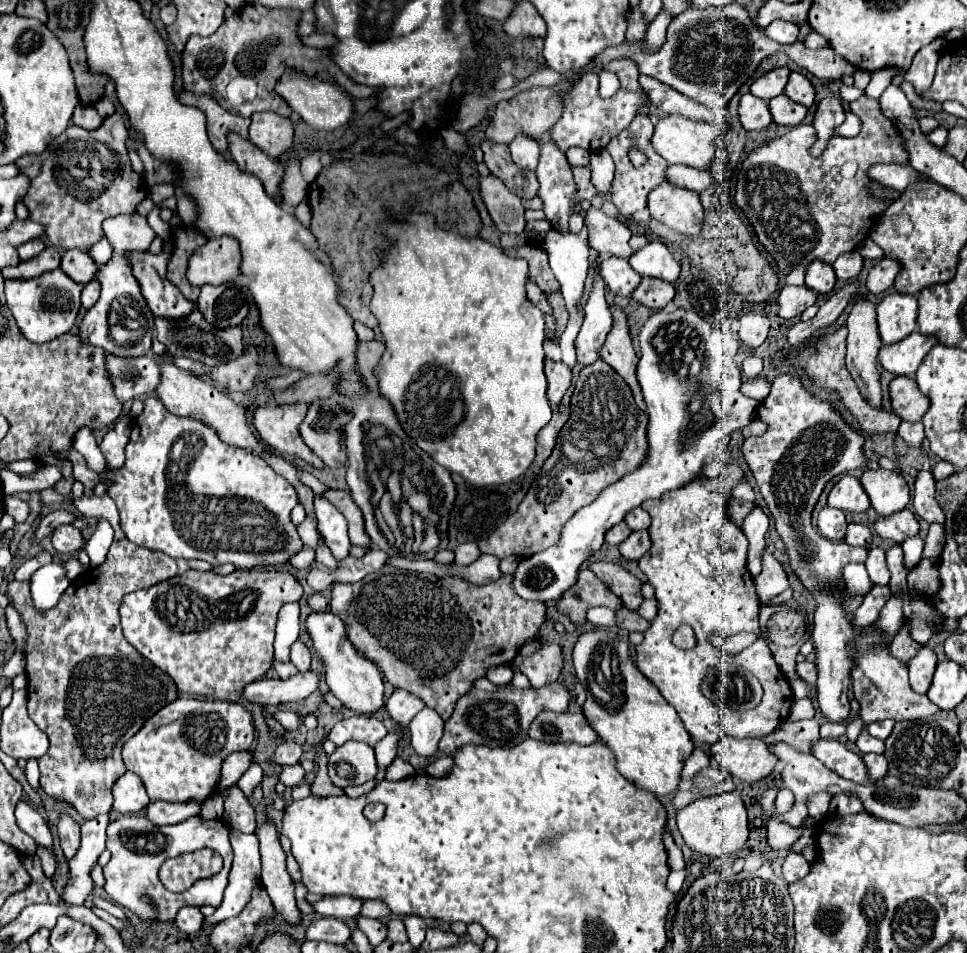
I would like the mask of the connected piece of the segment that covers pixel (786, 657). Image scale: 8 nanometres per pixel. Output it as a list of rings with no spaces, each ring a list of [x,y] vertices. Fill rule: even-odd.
[[[806,632],[802,637],[800,642],[790,647],[781,647],[776,644],[770,644],[770,650],[780,666],[780,670],[786,674],[788,680],[800,680],[800,676],[796,676],[796,657],[798,655],[798,650],[800,650],[801,645],[809,639],[810,634]]]

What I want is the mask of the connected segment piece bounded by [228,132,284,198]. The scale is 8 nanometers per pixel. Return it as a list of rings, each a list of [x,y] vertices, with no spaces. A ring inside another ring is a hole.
[[[236,132],[228,134],[228,152],[242,170],[252,172],[254,176],[260,178],[268,196],[276,198],[278,184],[284,176],[284,166],[280,162],[276,162],[268,154],[260,152],[250,140],[238,136]]]

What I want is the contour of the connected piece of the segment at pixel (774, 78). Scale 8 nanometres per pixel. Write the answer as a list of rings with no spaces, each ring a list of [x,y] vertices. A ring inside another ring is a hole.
[[[774,68],[770,72],[766,72],[764,76],[760,76],[752,86],[750,86],[750,92],[762,100],[772,100],[780,94],[784,94],[784,88],[786,88],[786,82],[788,82],[788,76],[790,76],[790,70],[788,68]]]

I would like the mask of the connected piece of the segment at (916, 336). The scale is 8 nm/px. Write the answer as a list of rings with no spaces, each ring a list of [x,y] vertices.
[[[912,332],[904,340],[882,346],[878,360],[884,366],[884,370],[896,374],[896,376],[908,376],[914,378],[918,366],[928,356],[928,352],[936,346],[934,336],[924,336],[922,332]]]

